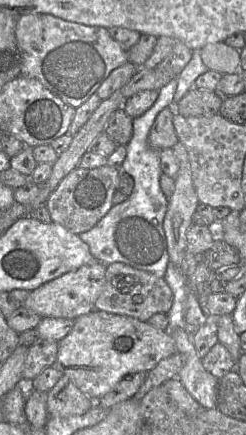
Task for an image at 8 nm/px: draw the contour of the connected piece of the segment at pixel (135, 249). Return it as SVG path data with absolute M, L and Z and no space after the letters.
M192 50L189 63L176 79L158 90L158 97L152 107L141 116L134 118L133 136L126 145L127 155L121 165L121 171L134 179L132 194L123 202L113 205L108 213L89 231L78 234L90 249L92 256L106 265L114 262L125 263L135 269L147 271L164 278L169 255L167 241L163 230L163 220L167 211L168 199L160 187L162 169L160 151L148 144L148 136L157 115L169 107L173 116L178 114L178 102L188 92L194 81L208 71L203 64L199 50Z

